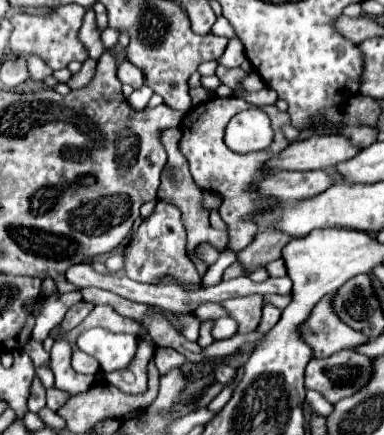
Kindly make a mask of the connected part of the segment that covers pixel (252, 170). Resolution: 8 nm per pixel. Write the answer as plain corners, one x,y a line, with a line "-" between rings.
214,98
214,100
208,100
206,104
192,108
192,112
190,112
192,126
188,126
190,114
186,116
186,120
182,124
182,154
190,162
190,172
192,172
194,182
198,182
198,186
202,186
210,192
218,192
224,198
218,213
226,223
226,232
228,232
228,246
226,248
236,254
240,250
244,250
254,240
254,236
258,232
258,226
254,222
250,222
250,214
256,214
260,208
264,208
264,204
256,206
256,200
274,202
270,198
264,198
258,192
258,182
270,174
270,170
266,168
266,162
272,160
276,154
280,154
288,146
288,140
284,138
282,126
290,124
288,112
280,112
276,106
264,106
264,112
270,118
274,118
274,132
276,132
274,146
270,146
270,150
264,150
258,154
244,154
244,156
234,154
224,144
224,128
232,116
236,116
238,112
242,112
246,108
250,108
250,104
244,102
242,98

